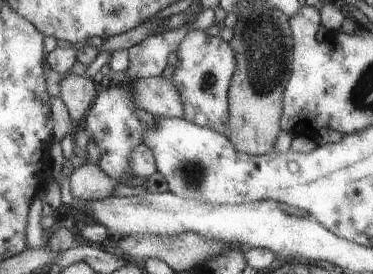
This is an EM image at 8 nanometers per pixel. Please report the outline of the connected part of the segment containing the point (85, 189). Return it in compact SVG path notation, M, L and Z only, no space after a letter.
M89 160L82 161L72 172L70 179L71 194L78 200L103 200L114 193L114 181L101 167Z

